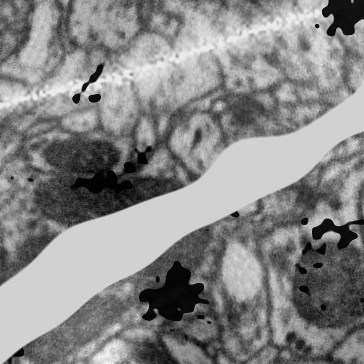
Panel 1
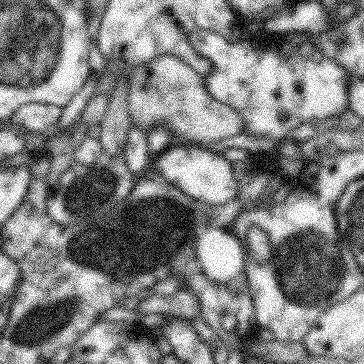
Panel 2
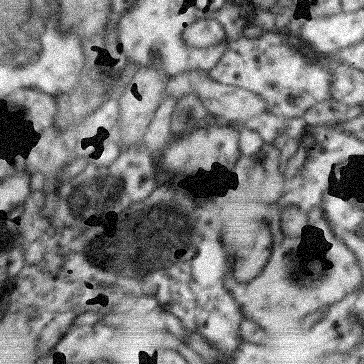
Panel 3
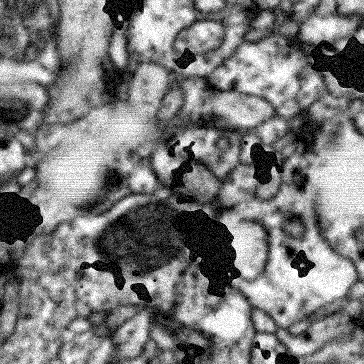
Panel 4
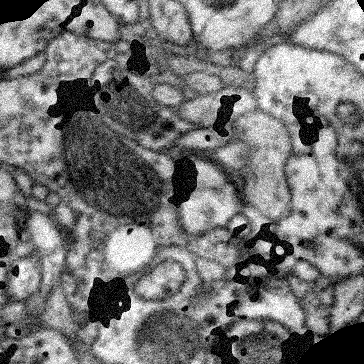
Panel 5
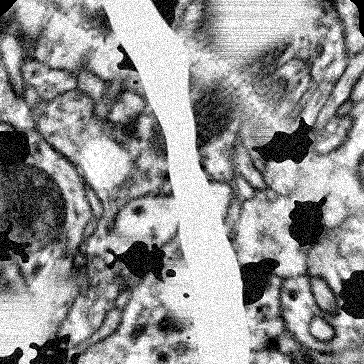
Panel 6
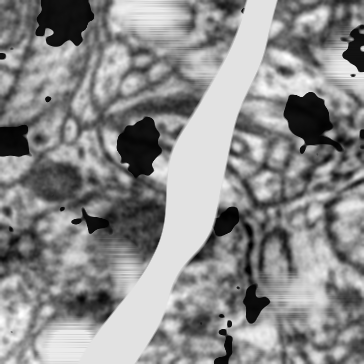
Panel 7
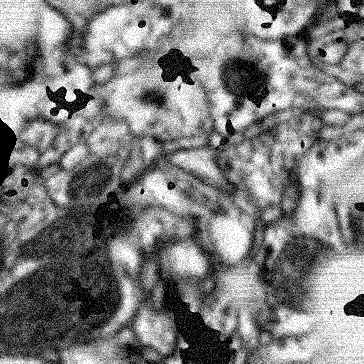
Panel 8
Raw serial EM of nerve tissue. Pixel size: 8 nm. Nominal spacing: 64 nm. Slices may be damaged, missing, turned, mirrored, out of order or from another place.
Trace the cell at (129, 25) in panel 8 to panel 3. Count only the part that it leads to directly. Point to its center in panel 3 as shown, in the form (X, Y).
(153, 34)

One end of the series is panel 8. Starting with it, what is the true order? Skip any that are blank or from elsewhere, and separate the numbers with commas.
8, 6, 1, 2, 5, 3, 4, 7

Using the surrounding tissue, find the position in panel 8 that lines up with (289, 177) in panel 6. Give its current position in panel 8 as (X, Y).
(108, 128)

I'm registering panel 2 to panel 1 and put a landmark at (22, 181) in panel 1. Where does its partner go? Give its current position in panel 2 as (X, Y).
(44, 238)

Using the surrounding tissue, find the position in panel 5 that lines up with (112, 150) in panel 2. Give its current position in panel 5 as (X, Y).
(178, 114)

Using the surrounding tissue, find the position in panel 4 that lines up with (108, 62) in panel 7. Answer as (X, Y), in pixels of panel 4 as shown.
(145, 75)

